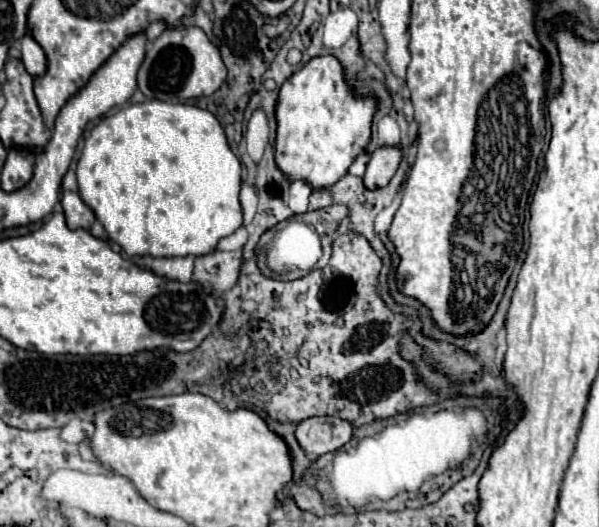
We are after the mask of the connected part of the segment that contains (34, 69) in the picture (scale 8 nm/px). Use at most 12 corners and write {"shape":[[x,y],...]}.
{"shape":[[29,34],[21,38],[23,64],[31,76],[43,76],[43,48]]}

